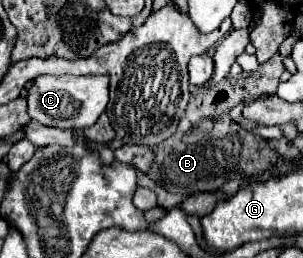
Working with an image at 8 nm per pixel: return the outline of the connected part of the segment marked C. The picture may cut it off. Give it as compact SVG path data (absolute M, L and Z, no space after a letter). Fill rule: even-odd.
M41 74L27 90L27 114L45 126L83 130L97 122L109 100L107 78L79 78L79 76L47 76Z

